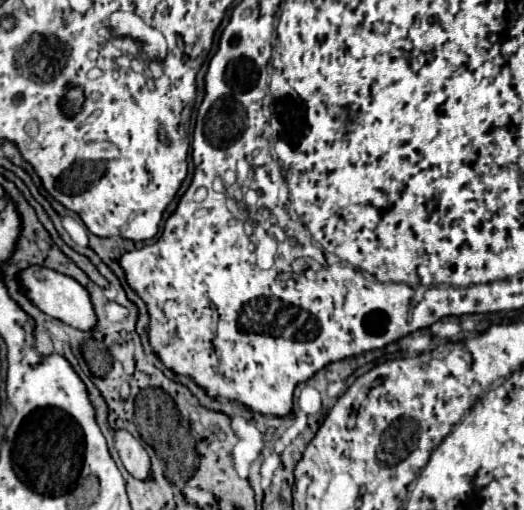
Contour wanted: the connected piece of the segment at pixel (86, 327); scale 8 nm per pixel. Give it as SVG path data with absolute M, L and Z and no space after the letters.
M27 268L27 272L23 272L21 276L21 284L27 290L27 296L31 296L31 302L47 316L83 332L89 332L97 326L97 314L91 296L77 280L71 280L69 276L63 276L59 272L51 272L49 268Z

